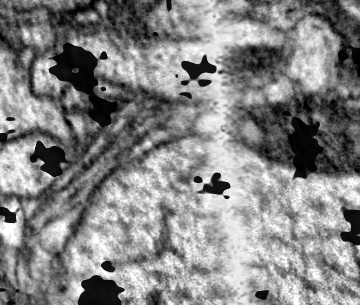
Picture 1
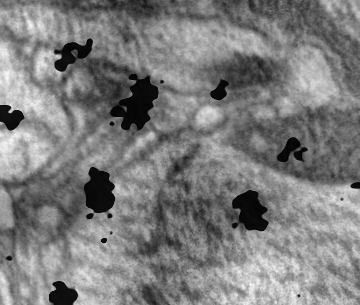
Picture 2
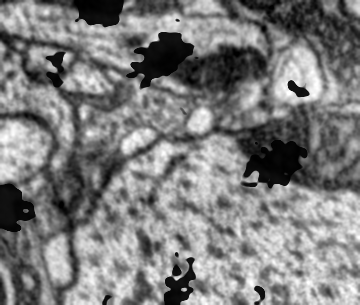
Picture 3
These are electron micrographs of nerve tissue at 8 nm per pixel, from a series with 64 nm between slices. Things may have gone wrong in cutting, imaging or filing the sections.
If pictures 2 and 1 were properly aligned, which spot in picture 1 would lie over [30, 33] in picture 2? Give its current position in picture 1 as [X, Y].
[26, 43]

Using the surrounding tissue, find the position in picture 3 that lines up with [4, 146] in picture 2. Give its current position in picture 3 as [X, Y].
[6, 137]

